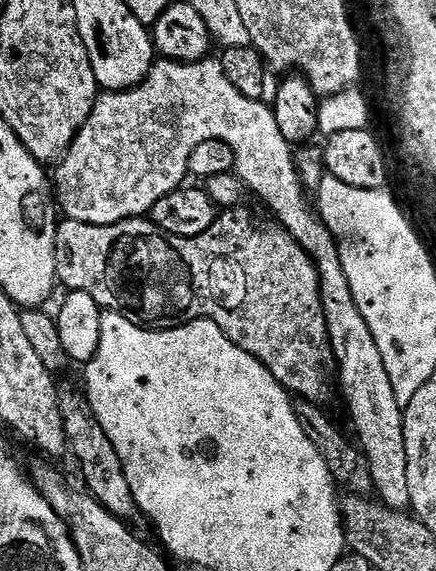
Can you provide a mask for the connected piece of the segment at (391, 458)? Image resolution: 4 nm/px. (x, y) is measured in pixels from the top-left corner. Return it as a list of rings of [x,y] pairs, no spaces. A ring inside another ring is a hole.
[[[162,57],[141,83],[125,89],[106,89],[99,94],[90,116],[61,156],[57,164],[58,172],[52,175],[52,186],[60,200],[61,210],[71,218],[83,219],[85,223],[112,223],[127,217],[145,216],[154,207],[154,199],[150,196],[153,183],[172,182],[174,171],[170,167],[178,167],[181,163],[183,166],[184,161],[189,160],[192,149],[204,140],[211,137],[225,140],[234,150],[237,166],[242,166],[251,185],[274,210],[272,213],[277,222],[298,240],[317,263],[324,315],[330,333],[330,350],[334,352],[336,364],[336,379],[339,384],[342,382],[342,395],[346,398],[346,407],[350,410],[350,419],[358,434],[357,446],[366,456],[368,475],[374,478],[378,486],[377,494],[381,502],[395,509],[409,508],[408,449],[404,445],[402,420],[404,405],[396,399],[396,389],[384,365],[384,357],[380,355],[380,345],[376,343],[376,337],[372,335],[372,329],[368,327],[368,321],[364,319],[364,313],[360,311],[360,305],[352,293],[350,277],[344,271],[342,254],[338,251],[338,240],[316,210],[311,196],[310,199],[306,196],[308,187],[298,169],[295,148],[281,133],[273,106],[269,102],[264,103],[261,98],[246,95],[231,78],[225,62],[221,58],[210,58],[179,61]]]

